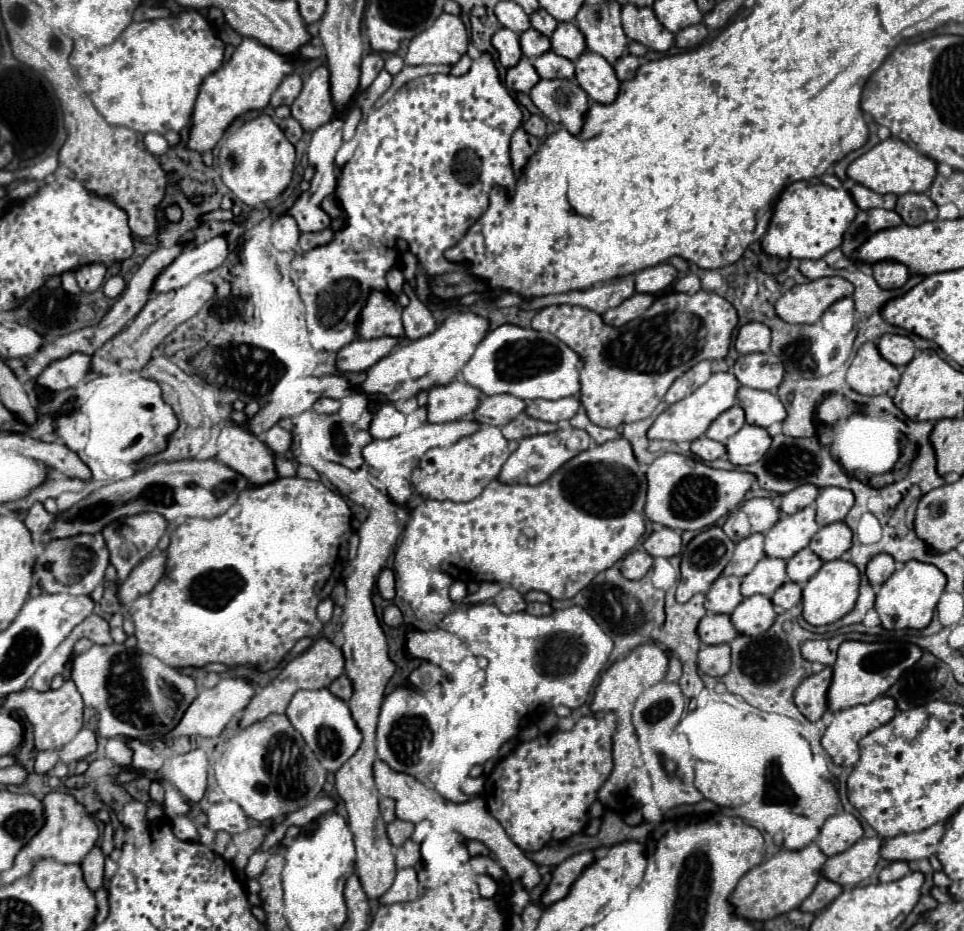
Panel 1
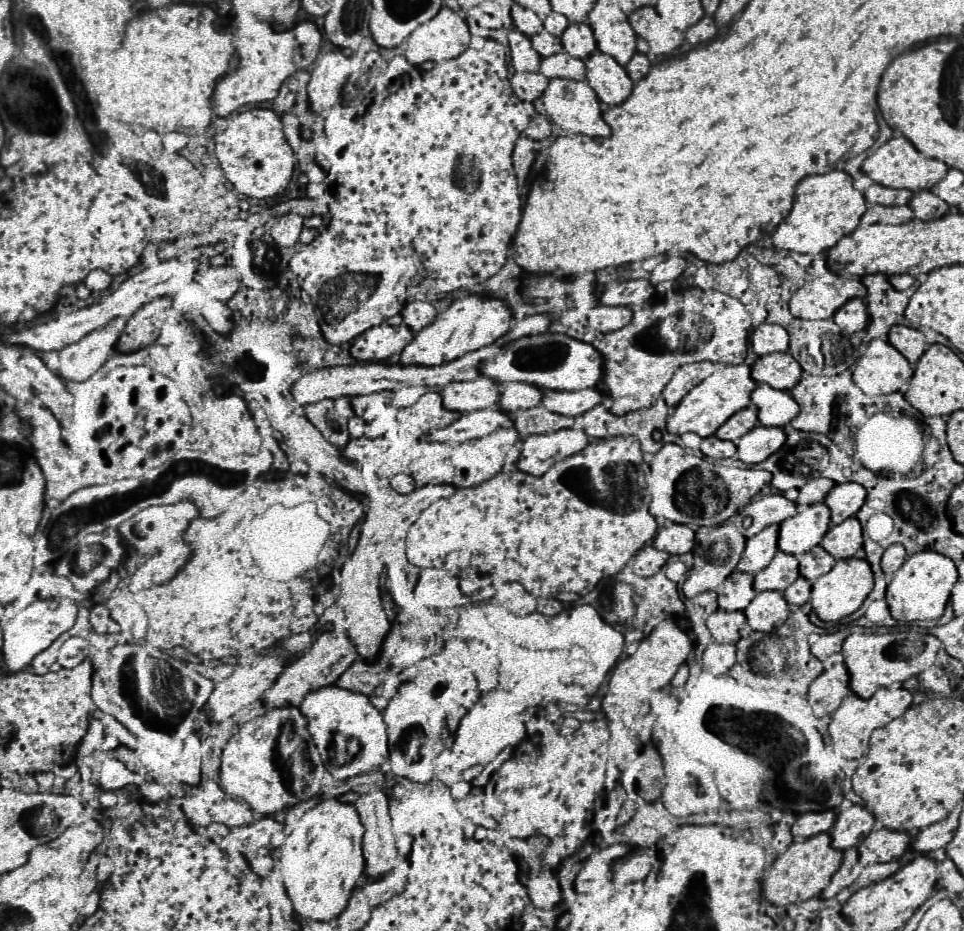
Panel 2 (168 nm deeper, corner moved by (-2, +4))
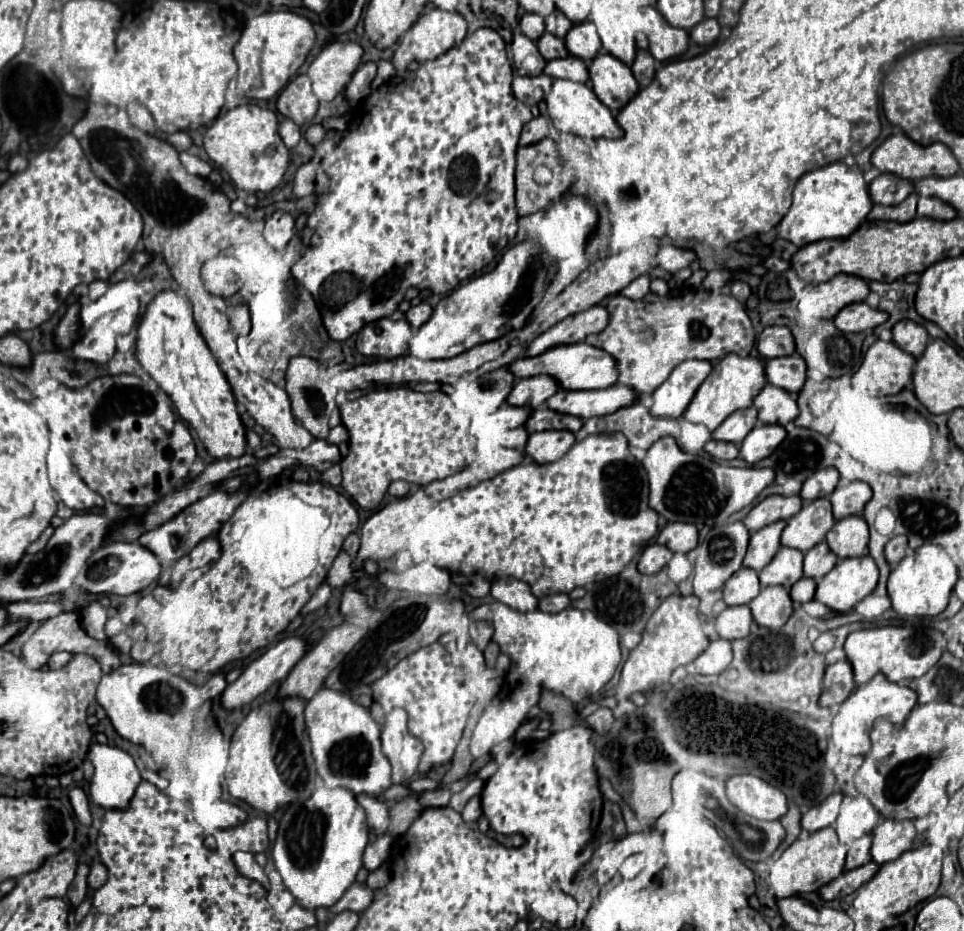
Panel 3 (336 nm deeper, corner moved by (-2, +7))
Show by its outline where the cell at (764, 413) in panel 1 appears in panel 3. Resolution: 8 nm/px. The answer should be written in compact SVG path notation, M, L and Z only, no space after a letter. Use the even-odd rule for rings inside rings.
M766 384L754 398L754 408L758 410L758 420L764 424L786 426L798 416L796 398L790 392L770 384Z

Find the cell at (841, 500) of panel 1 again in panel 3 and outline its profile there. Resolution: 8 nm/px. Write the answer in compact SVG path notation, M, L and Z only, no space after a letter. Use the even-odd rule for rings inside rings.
M850 482L846 486L836 486L828 496L836 520L842 520L852 514L862 514L864 504L872 498L872 490L866 482Z

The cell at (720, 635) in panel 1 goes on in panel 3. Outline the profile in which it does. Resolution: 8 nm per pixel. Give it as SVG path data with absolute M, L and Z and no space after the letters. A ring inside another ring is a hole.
M730 606L724 612L718 614L714 620L716 632L720 638L726 640L736 640L736 638L746 638L750 634L752 626L752 614L748 606Z

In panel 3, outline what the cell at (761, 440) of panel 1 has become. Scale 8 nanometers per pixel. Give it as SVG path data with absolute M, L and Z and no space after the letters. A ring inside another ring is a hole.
M756 424L754 430L750 430L750 434L742 440L740 456L748 464L754 464L754 462L770 456L784 438L786 438L786 430L782 426Z

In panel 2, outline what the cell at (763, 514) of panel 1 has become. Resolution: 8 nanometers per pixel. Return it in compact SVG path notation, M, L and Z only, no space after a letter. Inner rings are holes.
M768 493L768 495L754 497L752 501L748 501L740 509L740 513L736 517L736 525L740 527L740 531L746 537L752 537L752 535L760 533L766 525L772 525L772 523L780 525L786 517L792 517L796 511L798 511L798 505L790 499L786 499L782 493ZM744 517L752 519L750 527L742 525Z

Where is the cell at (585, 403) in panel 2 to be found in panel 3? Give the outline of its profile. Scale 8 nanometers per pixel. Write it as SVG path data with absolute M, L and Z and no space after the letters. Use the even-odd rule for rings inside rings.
M616 388L610 390L560 390L548 399L548 406L562 414L572 414L582 420L602 414L612 414L622 406L634 404L638 398L630 388Z

